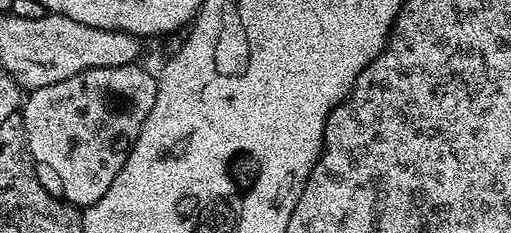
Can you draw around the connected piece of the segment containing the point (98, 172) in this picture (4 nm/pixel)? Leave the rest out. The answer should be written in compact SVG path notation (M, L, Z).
M130 66L92 68L63 82L32 89L24 97L23 131L29 152L44 171L46 168L53 172L58 186L61 187L60 195L68 203L84 210L99 202L103 194L107 194L111 182L115 182L115 174L123 170L135 138L139 138L139 130L143 122L147 122L147 114L151 114L151 106L155 106L156 93L157 76L144 72L141 66Z

